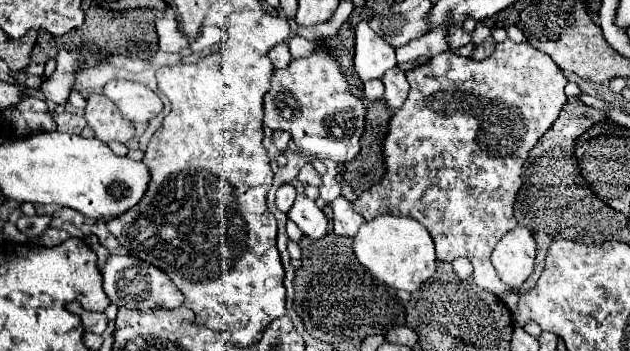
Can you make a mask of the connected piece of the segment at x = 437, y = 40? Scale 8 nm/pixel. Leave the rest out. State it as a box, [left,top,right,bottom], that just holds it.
[397,25,449,63]

